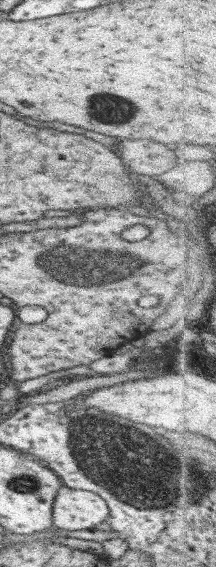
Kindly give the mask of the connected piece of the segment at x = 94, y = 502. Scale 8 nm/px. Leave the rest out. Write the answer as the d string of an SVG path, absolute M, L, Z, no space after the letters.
M65 485L58 488L51 506L52 527L60 530L93 530L95 525L108 518L107 506L103 499L94 492L70 489Z

